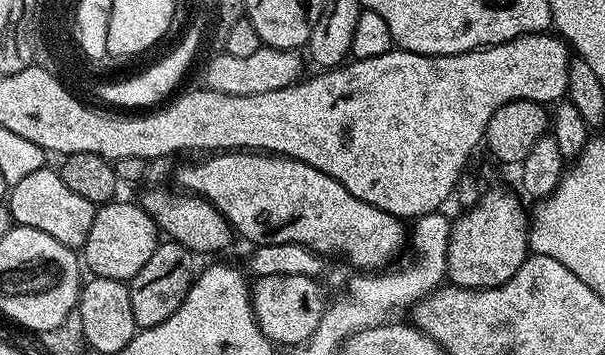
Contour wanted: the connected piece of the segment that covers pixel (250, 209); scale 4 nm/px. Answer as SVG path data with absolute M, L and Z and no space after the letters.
M251 149L247 151L226 151L223 153L212 153L204 159L201 163L188 163L185 167L178 166L175 168L174 176L176 175L176 183L181 192L191 193L200 196L207 203L212 203L214 209L218 209L218 213L222 213L222 217L226 217L226 221L232 227L233 232L237 236L240 235L244 239L249 239L252 245L259 245L261 243L269 243L270 245L282 245L283 243L297 243L303 247L308 247L315 251L322 257L329 257L328 255L341 255L344 259L349 259L350 262L356 266L356 269L363 269L365 272L372 273L377 269L384 269L393 262L392 258L399 253L400 250L405 250L406 247L406 223L405 220L399 219L396 215L386 213L382 209L378 209L374 205L370 205L366 201L362 201L358 197L354 197L354 193L350 193L338 181L334 181L334 177L330 177L326 173L322 173L318 169L314 169L310 165L306 165L297 159L289 159L286 155L273 155L271 153L257 153Z

